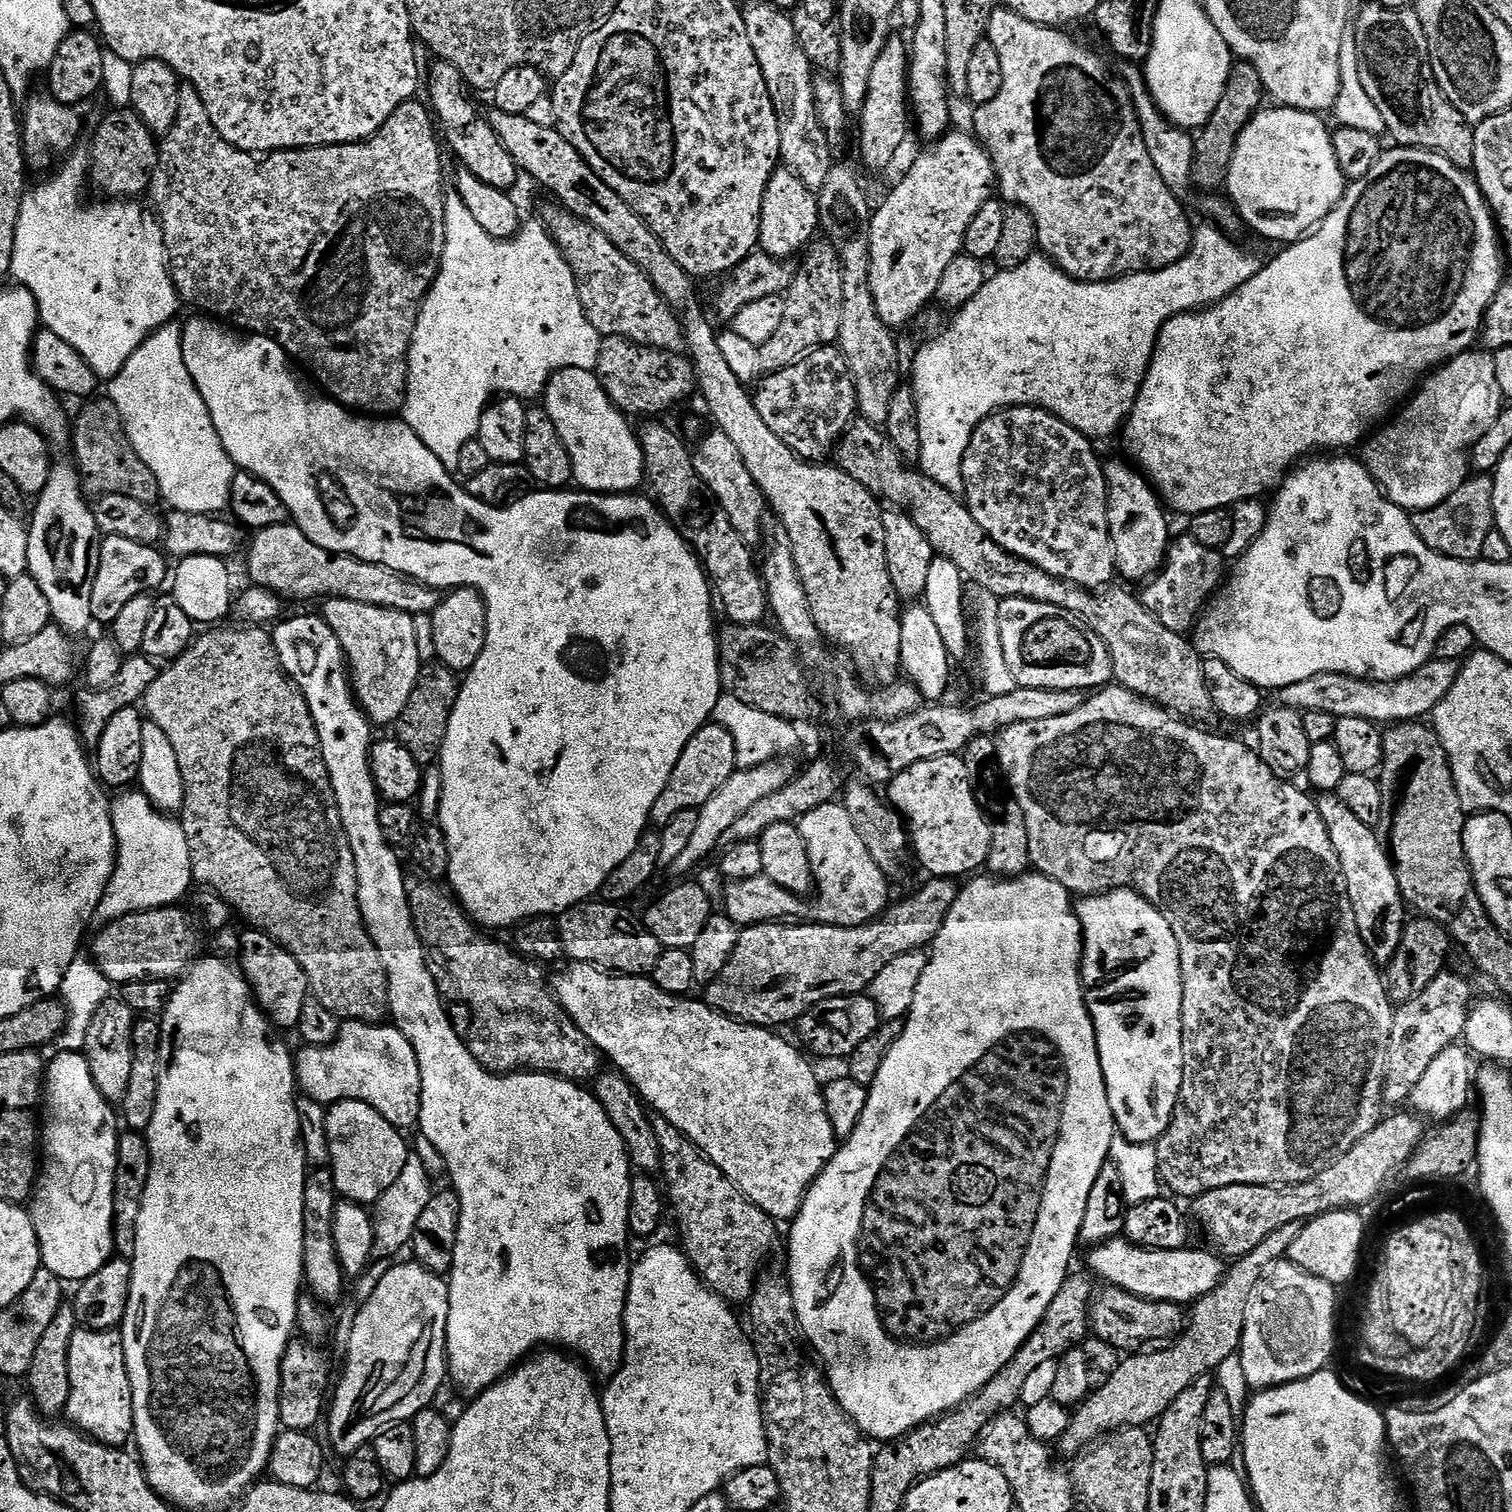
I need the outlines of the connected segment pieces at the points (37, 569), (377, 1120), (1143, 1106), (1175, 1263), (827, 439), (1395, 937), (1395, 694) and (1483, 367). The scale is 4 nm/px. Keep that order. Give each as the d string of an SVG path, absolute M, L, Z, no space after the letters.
M60 463L53 467L47 486L35 501L37 504L32 512L32 524L27 525L27 575L34 577L42 594L46 594L52 620L68 634L80 632L94 624L90 610L90 569L94 564L94 541L98 536L96 513L80 497L81 473L73 468Z
M340 1100L327 1109L326 1138L328 1139L328 1158L332 1174L332 1185L336 1188L337 1197L361 1206L375 1205L386 1190L390 1190L402 1174L402 1168L410 1153L410 1147L404 1141L405 1133L396 1128L374 1106L357 1100Z
M1116 888L1101 896L1083 897L1075 905L1084 933L1080 979L1084 1005L1096 1031L1106 1094L1119 1135L1134 1146L1152 1146L1168 1129L1182 1086L1182 970L1180 947L1170 922L1132 888Z
M1117 1238L1095 1245L1088 1256L1091 1275L1101 1276L1105 1285L1121 1288L1143 1300L1169 1300L1171 1304L1191 1306L1210 1294L1224 1279L1226 1264L1215 1251L1199 1252L1195 1246L1178 1250L1140 1248L1129 1240Z
M828 346L823 350L817 350L807 358L800 361L799 364L792 364L788 368L783 368L782 370L778 370L777 372L767 373L755 385L754 388L754 399L756 405L758 406L758 414L762 414L762 422L766 422L766 426L770 426L770 430L774 430L774 434L778 434L778 438L782 438L787 444L793 448L795 452L799 452L801 456L807 458L812 462L824 462L827 461L827 456L831 454L833 455L834 446L839 445L842 437L845 435L844 432L848 427L852 424L852 419L857 419L858 409L856 406L856 387L852 385L852 376L848 372L848 364L844 361L844 357L840 355L839 351L835 347Z
M1324 794L1316 800L1318 814L1322 814L1322 822L1326 822L1326 830L1330 834L1330 842L1340 859L1344 881L1348 887L1350 906L1354 910L1354 922L1358 922L1358 930L1364 939L1377 965L1387 966L1398 954L1398 946L1404 937L1406 923L1406 905L1400 893L1396 867L1392 865L1392 857L1385 841L1380 840L1373 828L1366 826L1352 811L1346 802L1335 794Z
M1433 658L1414 670L1414 674L1387 682L1359 680L1333 672L1314 674L1314 678L1302 678L1302 682L1294 682L1279 689L1275 693L1275 703L1281 708L1292 708L1301 714L1310 710L1326 710L1326 714L1337 718L1362 718L1377 726L1416 722L1424 718L1427 712L1428 715L1435 713L1438 702L1450 694L1450 686L1454 686L1460 669L1461 665L1455 660Z
M1484 350L1476 351L1466 351L1448 363L1441 364L1419 385L1415 395L1367 441L1368 449L1364 452L1365 457L1363 456L1367 467L1377 473L1384 472L1378 476L1379 487L1389 500L1409 513L1430 510L1446 502L1446 498L1450 498L1454 490L1463 486L1470 476L1468 451L1476 445L1478 438L1482 438L1482 434L1486 434L1486 430L1490 430L1502 411L1506 397L1498 386L1498 374L1494 370L1496 357Z

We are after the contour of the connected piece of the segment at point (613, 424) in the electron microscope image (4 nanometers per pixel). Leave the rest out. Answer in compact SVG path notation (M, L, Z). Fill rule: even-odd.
M564 368L560 372L555 372L550 378L550 382L544 387L542 407L550 414L550 422L554 422L554 430L558 430L558 438L562 438L562 442L570 454L573 481L583 491L632 494L639 489L636 487L645 481L645 463L644 452L637 439L637 433L634 431L633 425L628 425L629 417L621 412L606 394L595 371Z

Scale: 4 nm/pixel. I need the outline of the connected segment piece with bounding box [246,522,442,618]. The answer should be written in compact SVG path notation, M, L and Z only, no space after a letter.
M285 522L259 529L247 545L248 576L257 588L269 588L277 596L288 600L317 600L335 598L350 602L366 602L370 606L405 612L412 617L426 616L436 609L441 593L428 584L411 580L381 564L355 560L353 556L337 556L322 550L295 523Z

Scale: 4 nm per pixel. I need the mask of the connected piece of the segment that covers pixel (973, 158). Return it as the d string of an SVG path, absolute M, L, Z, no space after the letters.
M949 131L939 140L929 143L928 149L912 164L912 169L892 188L892 193L885 198L872 214L870 234L870 290L876 299L876 308L885 324L893 330L899 330L908 324L928 303L933 303L942 274L946 266L961 255L964 248L964 235L974 222L974 218L985 211L984 203L994 196L997 183L996 167L988 149L975 135Z

